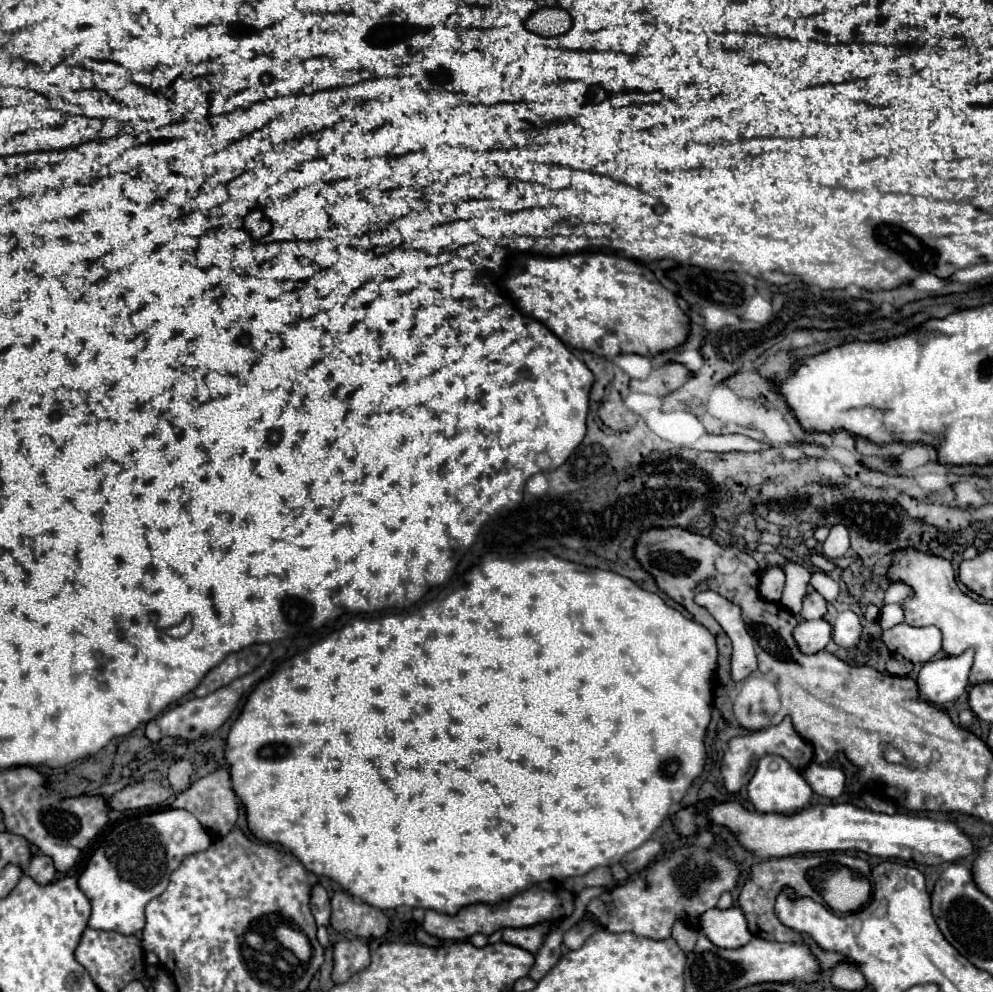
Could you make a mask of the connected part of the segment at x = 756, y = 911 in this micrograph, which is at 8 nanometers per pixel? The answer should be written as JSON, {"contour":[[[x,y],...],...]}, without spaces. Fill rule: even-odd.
{"contour":[[[843,852],[770,858],[770,860],[764,860],[760,864],[754,864],[750,868],[750,876],[744,882],[740,896],[738,896],[738,906],[742,908],[742,912],[748,920],[748,928],[752,932],[752,936],[758,936],[758,938],[764,938],[764,940],[774,940],[774,942],[802,942],[812,950],[812,954],[818,956],[820,970],[824,972],[824,970],[834,968],[838,962],[842,962],[846,958],[842,954],[836,954],[836,952],[820,950],[818,946],[814,946],[814,942],[810,938],[796,938],[796,932],[792,928],[782,926],[780,920],[776,918],[774,910],[772,910],[776,894],[782,890],[782,886],[788,884],[796,890],[796,896],[810,896],[816,902],[826,902],[834,910],[854,912],[860,906],[864,906],[866,900],[870,898],[870,882],[868,882],[868,878],[871,876],[870,868],[871,864],[866,860],[849,856]],[[854,873],[864,876],[864,878],[856,876]]]}

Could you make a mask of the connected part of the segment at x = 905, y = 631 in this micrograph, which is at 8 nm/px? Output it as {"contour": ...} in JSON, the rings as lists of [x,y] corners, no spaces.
{"contour":[[[900,624],[892,630],[884,630],[880,634],[880,640],[886,644],[890,652],[900,654],[914,664],[930,662],[942,650],[940,630],[934,630],[932,626],[914,628],[908,624]]]}

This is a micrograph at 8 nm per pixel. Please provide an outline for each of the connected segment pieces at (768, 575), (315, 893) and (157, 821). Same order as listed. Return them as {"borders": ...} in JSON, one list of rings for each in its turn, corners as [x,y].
{"borders":[[[[770,566],[762,574],[762,580],[760,580],[760,596],[768,602],[780,602],[784,586],[786,586],[786,578],[784,578],[782,568]]],[[[320,884],[312,886],[310,910],[312,910],[312,914],[314,914],[318,924],[328,926],[328,920],[330,920],[330,898],[328,898],[328,892],[324,890],[324,886],[320,886]]],[[[168,808],[116,824],[100,840],[98,848],[86,862],[86,868],[78,876],[78,886],[92,904],[88,926],[120,934],[140,932],[144,928],[144,908],[166,890],[168,876],[186,856],[204,852],[210,844],[212,836],[188,810]]]]}

